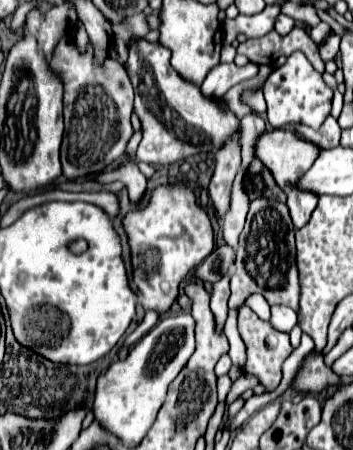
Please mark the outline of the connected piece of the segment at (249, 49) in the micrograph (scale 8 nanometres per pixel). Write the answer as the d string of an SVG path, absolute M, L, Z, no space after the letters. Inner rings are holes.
M296 26L286 36L280 36L278 32L272 30L262 38L246 40L244 44L238 46L238 54L248 56L248 60L254 64L274 64L278 60L278 56L290 56L296 50L302 50L306 54L306 58L310 60L310 64L323 74L325 64L318 56L318 44L310 36L304 36L302 26Z

